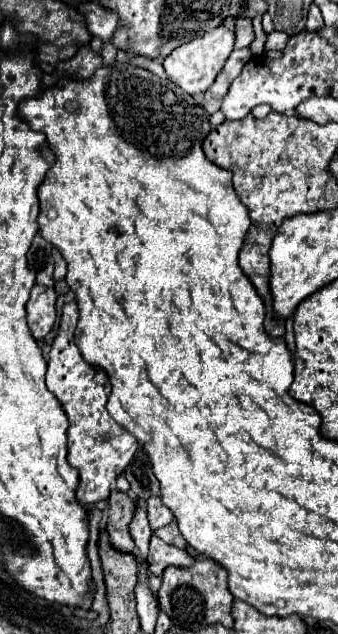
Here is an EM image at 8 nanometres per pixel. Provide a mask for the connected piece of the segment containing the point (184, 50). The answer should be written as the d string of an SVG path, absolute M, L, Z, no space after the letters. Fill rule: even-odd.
M217 26L209 32L205 32L203 36L197 36L195 40L179 46L173 54L169 54L163 62L163 68L167 72L167 76L185 92L189 92L191 96L195 94L203 94L217 78L217 74L221 72L225 60L229 58L229 54L235 48L235 32L225 28L225 26Z

